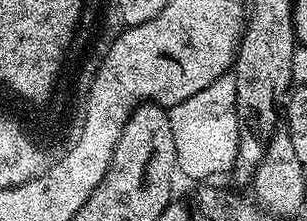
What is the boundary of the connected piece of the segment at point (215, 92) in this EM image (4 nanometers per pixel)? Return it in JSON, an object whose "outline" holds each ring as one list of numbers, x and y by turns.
{"outline":[[233,72,225,73,216,83,208,83,204,91,196,91,192,99,169,106,172,139,176,139,176,169,179,174,202,181,217,173,229,174,234,168,238,150,236,123,236,79]]}

